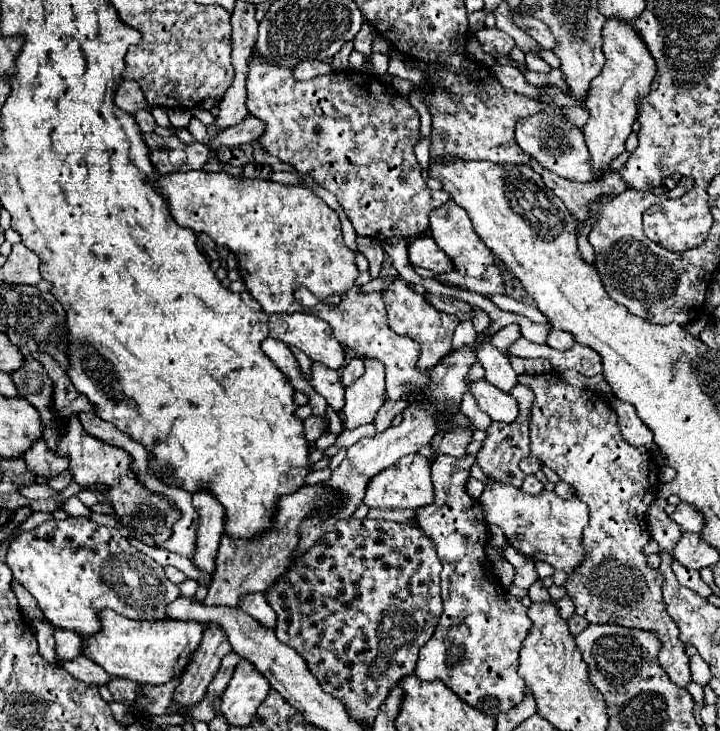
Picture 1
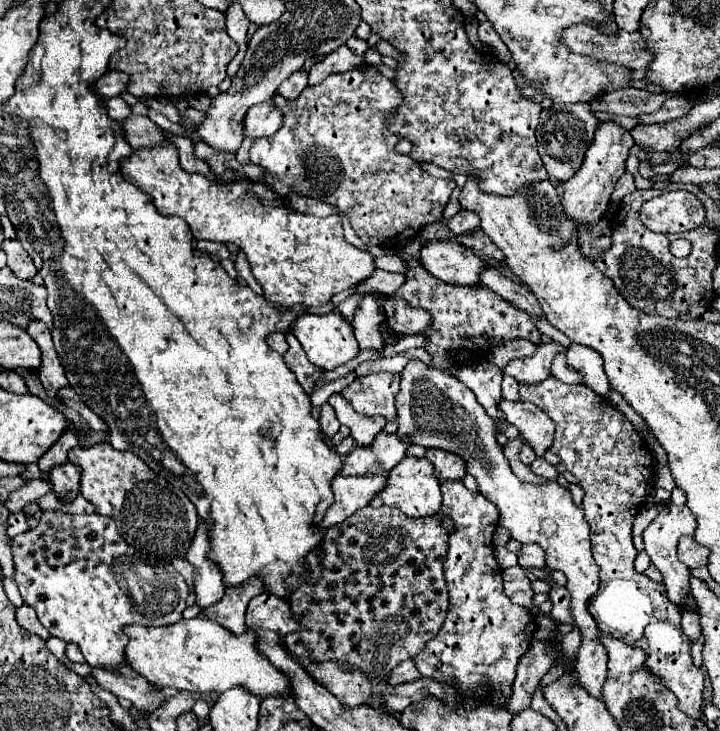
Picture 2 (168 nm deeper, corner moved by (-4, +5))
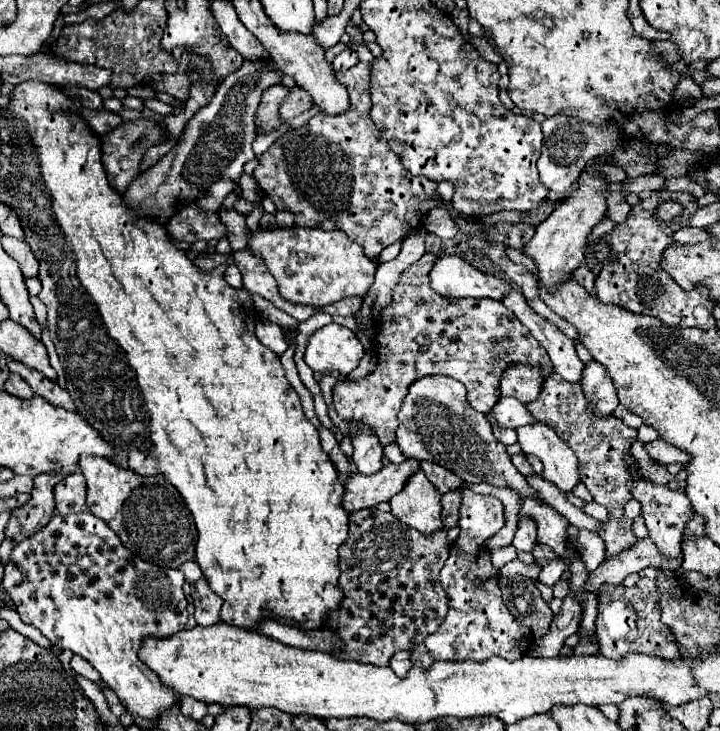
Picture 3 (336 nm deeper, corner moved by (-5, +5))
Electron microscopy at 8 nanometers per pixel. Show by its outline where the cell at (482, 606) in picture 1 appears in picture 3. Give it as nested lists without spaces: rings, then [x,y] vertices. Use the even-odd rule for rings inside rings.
[[[472,490],[462,492],[458,526],[460,536],[452,544],[450,556],[440,570],[440,582],[448,594],[448,616],[438,632],[426,636],[426,640],[412,650],[414,666],[428,668],[434,660],[488,660],[492,654],[516,660],[524,656],[532,644],[530,629],[520,626],[502,602],[498,588],[500,574],[490,564],[490,554],[484,548],[486,540],[504,526],[502,502],[496,496],[476,494]]]

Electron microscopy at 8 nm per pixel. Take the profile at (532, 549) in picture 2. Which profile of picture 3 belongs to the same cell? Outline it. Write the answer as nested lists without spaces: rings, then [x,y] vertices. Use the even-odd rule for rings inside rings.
[[[522,516],[520,518],[520,524],[518,524],[518,530],[516,530],[516,536],[514,536],[514,542],[512,546],[516,550],[524,550],[524,552],[530,552],[532,546],[536,542],[536,524],[532,518],[528,516]]]

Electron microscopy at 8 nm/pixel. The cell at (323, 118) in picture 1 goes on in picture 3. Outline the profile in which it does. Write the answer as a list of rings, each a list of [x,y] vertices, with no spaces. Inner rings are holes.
[[[358,62],[356,66],[344,70],[344,72],[336,72],[336,78],[340,78],[340,82],[348,88],[348,94],[350,94],[350,110],[346,110],[344,114],[338,114],[338,116],[326,116],[326,114],[318,114],[314,118],[310,118],[308,122],[308,128],[302,128],[302,130],[292,130],[292,132],[286,132],[278,138],[276,144],[272,144],[260,158],[258,158],[258,166],[254,170],[254,180],[256,184],[262,188],[262,192],[276,204],[276,210],[286,210],[286,212],[292,212],[294,214],[294,224],[296,226],[314,226],[314,228],[320,228],[320,230],[340,230],[344,232],[350,240],[354,240],[356,244],[360,244],[364,248],[364,254],[370,256],[372,260],[378,258],[378,254],[394,244],[396,240],[404,240],[410,232],[416,232],[422,224],[422,216],[428,214],[430,208],[434,208],[434,204],[426,204],[426,196],[430,196],[430,192],[436,192],[438,184],[434,184],[432,180],[426,180],[426,178],[416,178],[416,176],[410,176],[410,172],[406,172],[406,168],[402,168],[398,156],[390,150],[390,144],[384,140],[384,136],[380,134],[380,130],[374,126],[374,122],[370,120],[370,64],[364,64],[364,62]]]

